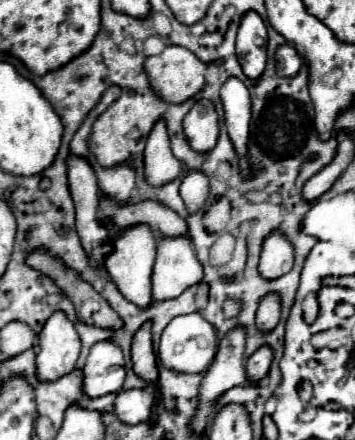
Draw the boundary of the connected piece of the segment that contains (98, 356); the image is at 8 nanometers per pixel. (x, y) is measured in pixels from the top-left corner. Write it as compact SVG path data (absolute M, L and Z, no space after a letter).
M100 341L90 349L84 371L84 393L88 397L102 397L118 393L124 383L124 359L118 345Z

